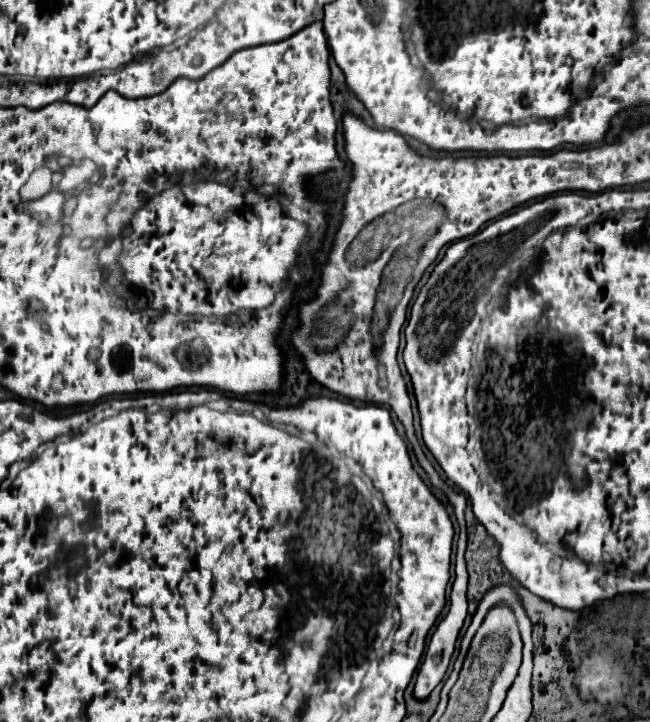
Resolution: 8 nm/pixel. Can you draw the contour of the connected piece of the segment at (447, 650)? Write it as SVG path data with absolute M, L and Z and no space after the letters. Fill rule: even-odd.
M456 491L446 493L446 497L448 497L448 501L450 501L452 507L454 507L454 515L456 516L460 528L454 565L454 573L456 573L456 577L454 577L454 583L452 583L448 615L438 623L436 631L432 633L430 643L428 643L428 649L426 649L426 655L424 655L424 663L422 663L420 673L418 673L418 679L416 679L416 687L414 687L414 695L416 695L416 699L426 699L426 697L430 695L430 691L432 691L432 689L434 689L434 687L444 679L446 669L448 669L448 665L450 665L450 657L452 657L452 653L454 653L454 643L456 643L458 633L460 633L460 629L462 629L462 625L464 625L464 619L466 619L466 615L468 615L468 611L466 611L466 583L468 583L468 573L466 573L466 562L464 558L467 546L465 509L468 500L467 497L462 495L462 493L456 493Z

